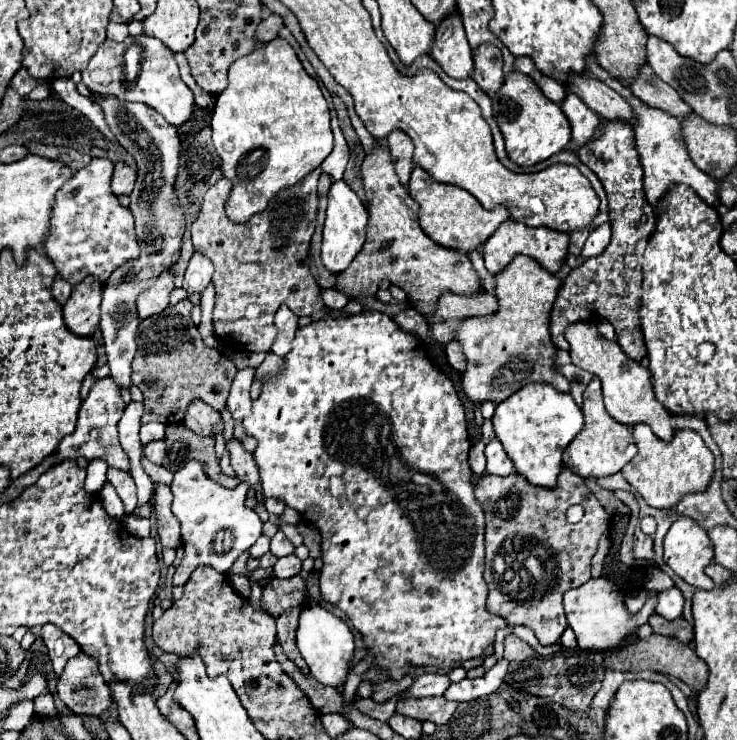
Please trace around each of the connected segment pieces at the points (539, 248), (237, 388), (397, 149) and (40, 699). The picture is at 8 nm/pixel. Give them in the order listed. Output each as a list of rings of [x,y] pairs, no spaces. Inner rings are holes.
[[[508,220],[480,246],[480,250],[482,250],[484,262],[486,262],[486,268],[488,268],[490,274],[502,272],[512,262],[512,258],[518,256],[518,254],[534,258],[542,268],[546,268],[548,272],[554,274],[554,272],[560,270],[562,262],[568,256],[568,244],[570,244],[570,234],[556,232],[556,230],[550,230],[550,228],[544,228],[544,226],[542,228],[530,228],[526,224]]]
[[[244,368],[236,374],[232,382],[232,390],[228,396],[228,410],[232,412],[232,418],[236,422],[242,422],[242,418],[246,418],[246,414],[252,408],[252,400],[250,400],[252,380],[254,380],[254,368]]]
[[[394,130],[386,138],[386,144],[388,144],[390,156],[394,160],[394,170],[396,170],[398,178],[400,178],[400,184],[406,188],[408,182],[410,182],[410,172],[414,170],[414,164],[412,164],[414,144],[404,132],[398,132],[398,130]]]
[[[42,692],[34,698],[34,712],[38,716],[56,716],[56,706],[54,706],[54,698],[50,692]]]

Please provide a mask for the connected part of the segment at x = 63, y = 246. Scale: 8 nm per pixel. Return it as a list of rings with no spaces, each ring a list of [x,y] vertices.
[[[92,158],[92,162],[72,174],[72,180],[66,180],[54,196],[44,252],[58,274],[72,286],[80,284],[86,276],[106,284],[116,268],[140,258],[134,216],[130,208],[120,206],[116,194],[110,190],[112,172],[114,164],[108,158]]]

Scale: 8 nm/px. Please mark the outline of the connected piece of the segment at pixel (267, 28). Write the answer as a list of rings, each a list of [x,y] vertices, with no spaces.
[[[270,14],[266,20],[260,22],[260,26],[256,28],[256,40],[258,42],[270,42],[278,36],[278,30],[282,28],[282,18],[278,14]]]

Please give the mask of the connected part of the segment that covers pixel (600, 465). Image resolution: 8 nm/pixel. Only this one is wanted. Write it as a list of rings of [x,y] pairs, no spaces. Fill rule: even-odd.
[[[592,378],[586,392],[584,392],[584,428],[576,434],[576,438],[568,444],[564,452],[564,466],[572,468],[582,478],[600,478],[600,476],[612,476],[618,474],[634,456],[636,456],[636,444],[632,438],[630,428],[624,428],[624,424],[616,424],[612,416],[608,416],[604,402],[602,402],[602,386],[600,378]]]

